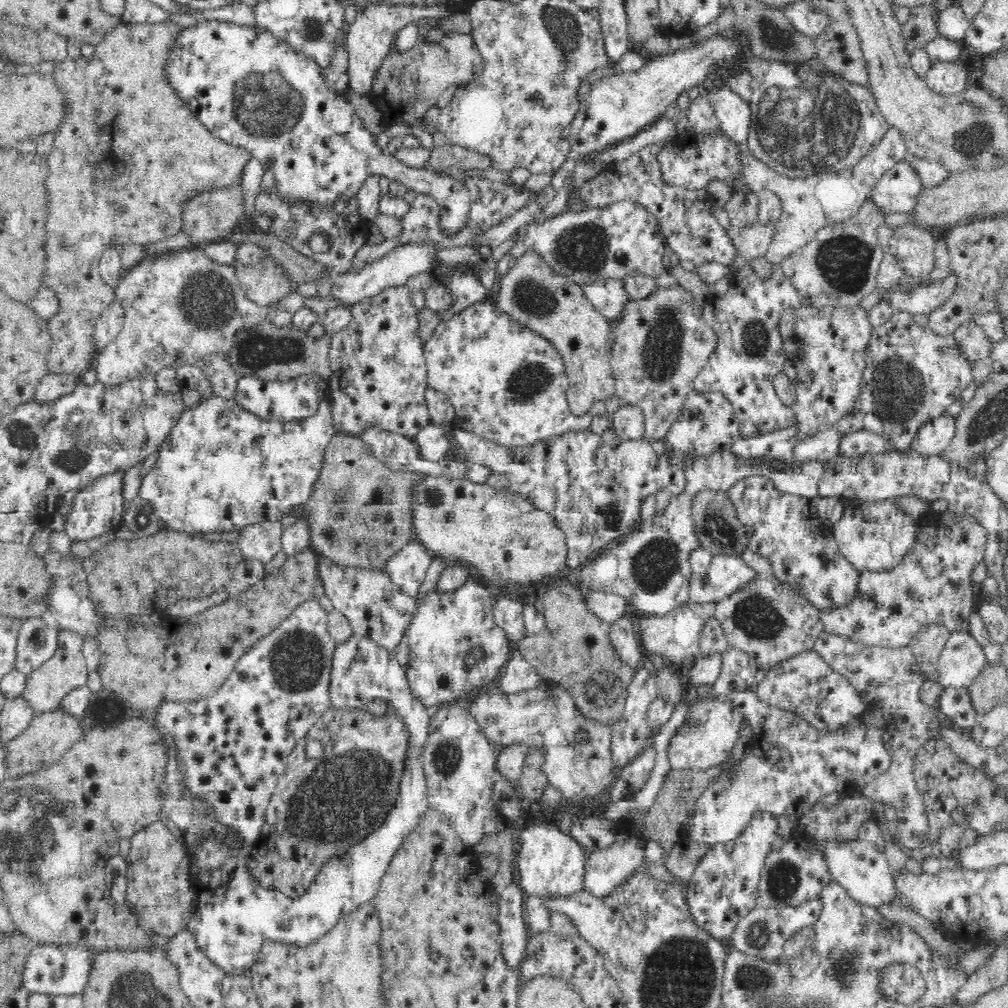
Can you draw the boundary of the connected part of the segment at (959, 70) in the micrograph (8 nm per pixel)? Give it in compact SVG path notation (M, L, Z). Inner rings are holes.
M938 60L932 65L925 81L928 89L940 95L967 91L967 72L964 66L952 60Z

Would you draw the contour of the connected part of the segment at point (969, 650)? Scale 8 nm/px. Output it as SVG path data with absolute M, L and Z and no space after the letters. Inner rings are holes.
M969 628L952 631L937 660L934 677L945 688L968 688L988 666L984 646Z

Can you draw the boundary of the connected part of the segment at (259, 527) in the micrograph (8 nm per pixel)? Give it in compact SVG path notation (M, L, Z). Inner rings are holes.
M262 520L256 524L242 526L238 530L239 546L243 558L247 560L259 560L263 564L270 562L282 549L282 535L284 526L282 520Z

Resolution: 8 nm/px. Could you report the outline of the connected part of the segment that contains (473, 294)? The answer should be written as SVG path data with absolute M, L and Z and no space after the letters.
M466 271L454 272L450 278L444 280L449 286L453 297L452 308L455 312L462 312L478 302L487 300L486 291L476 276Z

